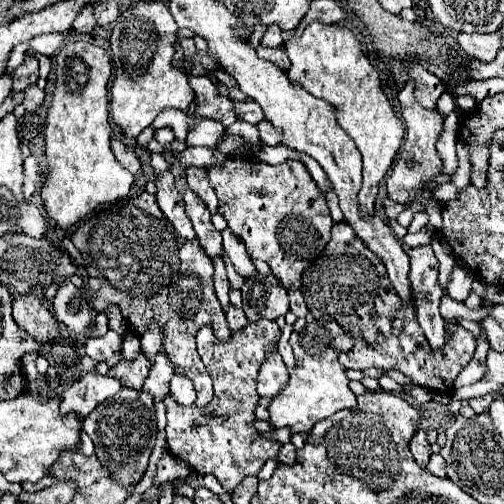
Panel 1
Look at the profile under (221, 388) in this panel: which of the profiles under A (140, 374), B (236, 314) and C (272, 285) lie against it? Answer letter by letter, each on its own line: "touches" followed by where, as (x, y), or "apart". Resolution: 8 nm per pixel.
A: apart
B: touches (240, 328)
C: touches (262, 318)

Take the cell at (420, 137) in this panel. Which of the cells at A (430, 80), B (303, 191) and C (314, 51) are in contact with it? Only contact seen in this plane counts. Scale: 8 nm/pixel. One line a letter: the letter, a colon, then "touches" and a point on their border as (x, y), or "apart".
A: touches (417, 100)
B: apart
C: touches (398, 149)

